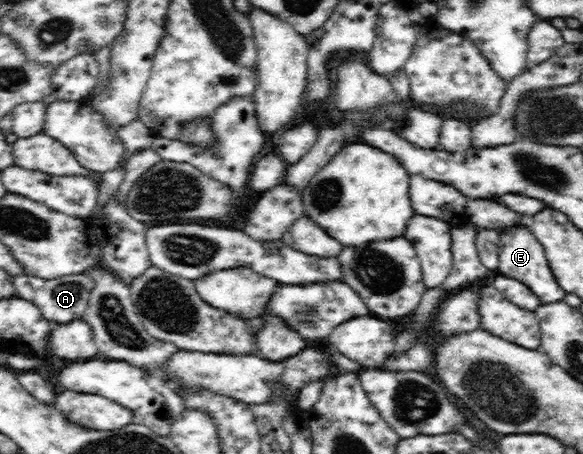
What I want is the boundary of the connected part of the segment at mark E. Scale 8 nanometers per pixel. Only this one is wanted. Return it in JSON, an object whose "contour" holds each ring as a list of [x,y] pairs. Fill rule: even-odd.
{"contour":[[[526,226],[508,228],[508,230],[500,232],[500,238],[502,238],[502,242],[500,242],[498,272],[502,272],[504,276],[514,278],[526,284],[542,300],[542,304],[563,300],[567,292],[562,290],[558,283],[556,283],[556,279],[552,276],[553,273],[546,258],[544,248],[540,246],[540,242],[534,238],[532,232]]]}

